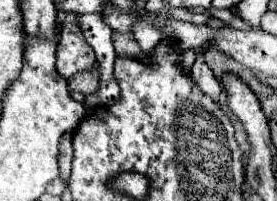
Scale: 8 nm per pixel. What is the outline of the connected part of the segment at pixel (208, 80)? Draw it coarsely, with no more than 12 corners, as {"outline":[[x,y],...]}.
{"outline":[[202,54],[192,66],[192,80],[220,100],[222,84]]}

